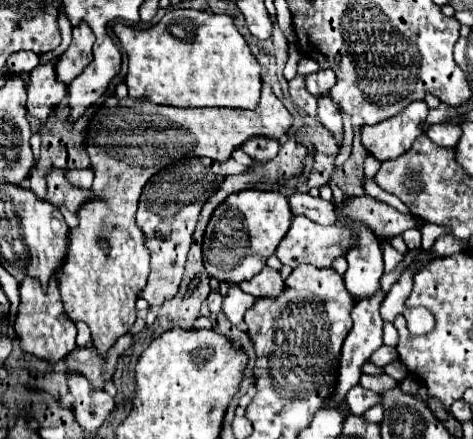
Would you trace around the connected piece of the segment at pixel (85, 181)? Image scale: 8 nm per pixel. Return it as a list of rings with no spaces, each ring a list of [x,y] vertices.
[[[73,169],[64,172],[67,179],[72,179],[77,187],[88,189],[91,187],[94,173],[91,169]]]

